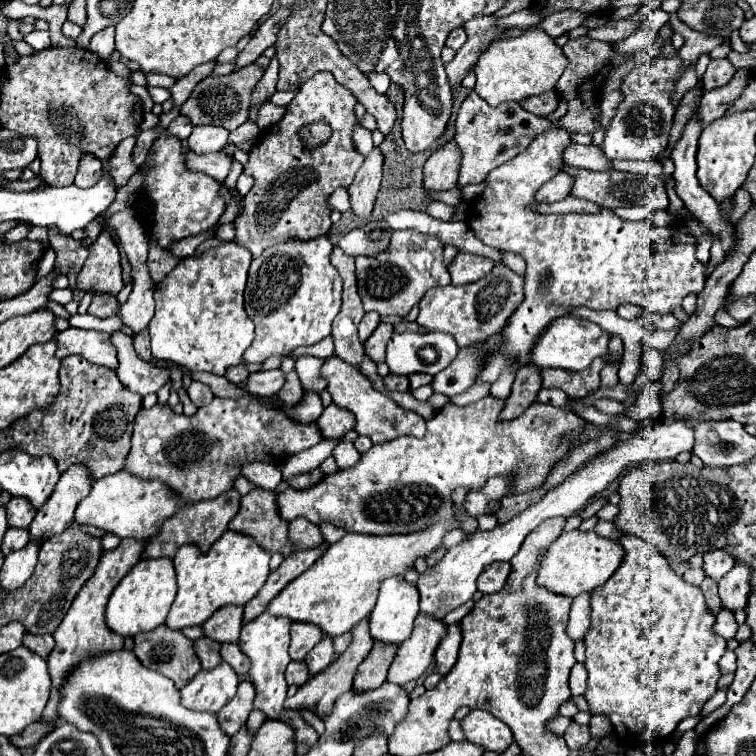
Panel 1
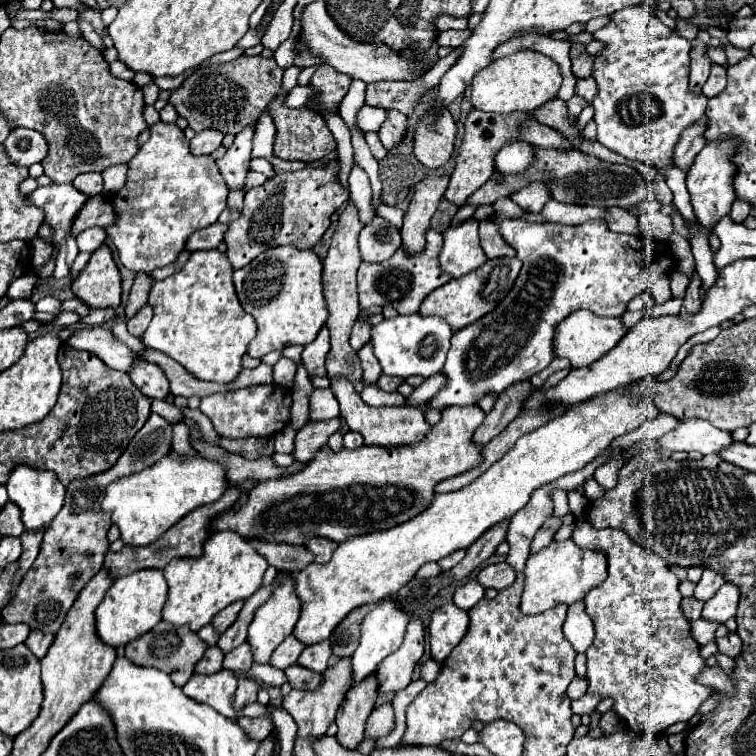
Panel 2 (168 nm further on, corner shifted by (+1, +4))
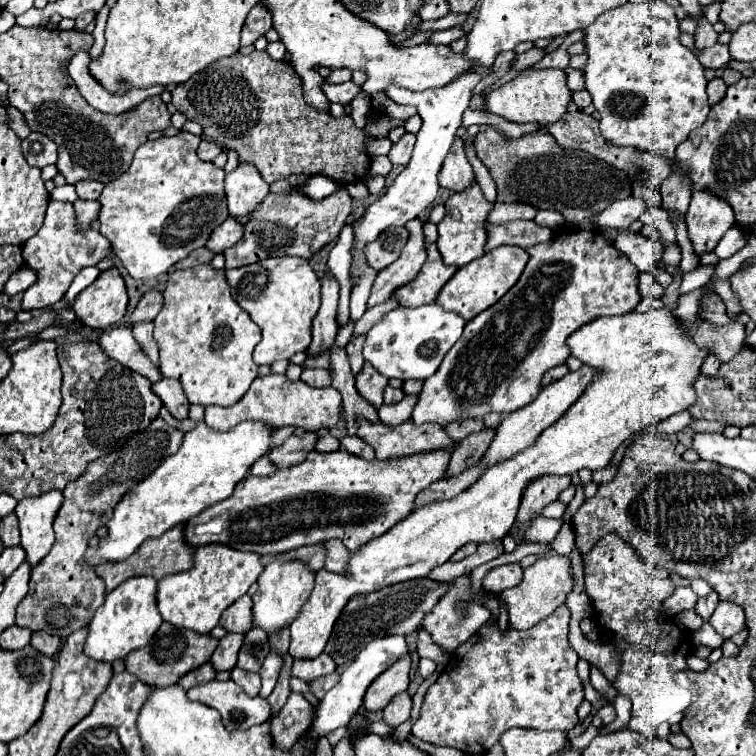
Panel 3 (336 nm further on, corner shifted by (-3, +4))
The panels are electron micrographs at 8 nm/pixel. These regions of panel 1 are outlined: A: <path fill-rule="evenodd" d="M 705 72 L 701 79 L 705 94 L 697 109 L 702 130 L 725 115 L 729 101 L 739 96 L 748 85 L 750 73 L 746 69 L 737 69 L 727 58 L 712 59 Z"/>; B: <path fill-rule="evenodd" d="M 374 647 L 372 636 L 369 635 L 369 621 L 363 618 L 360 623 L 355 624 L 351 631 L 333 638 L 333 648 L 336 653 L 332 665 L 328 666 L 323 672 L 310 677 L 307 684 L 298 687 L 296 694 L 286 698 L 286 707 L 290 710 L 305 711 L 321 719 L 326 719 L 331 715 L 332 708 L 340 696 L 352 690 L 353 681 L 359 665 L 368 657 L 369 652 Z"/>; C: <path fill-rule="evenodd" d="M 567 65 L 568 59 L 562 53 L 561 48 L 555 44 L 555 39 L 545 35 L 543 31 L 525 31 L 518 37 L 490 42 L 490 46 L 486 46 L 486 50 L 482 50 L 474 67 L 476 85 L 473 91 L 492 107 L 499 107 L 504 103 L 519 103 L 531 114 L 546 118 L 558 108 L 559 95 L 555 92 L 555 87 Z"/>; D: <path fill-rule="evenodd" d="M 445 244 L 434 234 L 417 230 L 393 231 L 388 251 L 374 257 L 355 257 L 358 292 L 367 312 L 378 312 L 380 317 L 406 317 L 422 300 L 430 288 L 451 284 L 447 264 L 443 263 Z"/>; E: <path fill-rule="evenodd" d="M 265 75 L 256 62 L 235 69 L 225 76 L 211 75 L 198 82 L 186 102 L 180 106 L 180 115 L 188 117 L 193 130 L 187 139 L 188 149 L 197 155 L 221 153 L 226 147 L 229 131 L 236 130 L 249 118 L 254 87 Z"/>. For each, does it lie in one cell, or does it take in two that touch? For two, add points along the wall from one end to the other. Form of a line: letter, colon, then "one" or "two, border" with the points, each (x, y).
A: two, border (736, 68), (732, 78), (723, 86), (705, 91)
B: two, border (351, 631), (351, 642), (341, 653), (336, 655)
C: two, border (554, 90), (546, 91), (540, 95), (528, 96), (518, 102)
D: one
E: two, border (193, 127), (196, 125), (212, 124), (229, 130)

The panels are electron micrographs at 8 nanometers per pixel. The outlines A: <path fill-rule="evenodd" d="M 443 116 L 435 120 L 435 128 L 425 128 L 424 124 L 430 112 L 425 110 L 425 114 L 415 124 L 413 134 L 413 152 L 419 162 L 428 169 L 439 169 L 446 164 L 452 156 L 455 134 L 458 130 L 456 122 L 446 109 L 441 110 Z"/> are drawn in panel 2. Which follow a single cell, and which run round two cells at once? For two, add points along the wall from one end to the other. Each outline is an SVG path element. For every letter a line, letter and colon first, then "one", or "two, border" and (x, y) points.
A: one

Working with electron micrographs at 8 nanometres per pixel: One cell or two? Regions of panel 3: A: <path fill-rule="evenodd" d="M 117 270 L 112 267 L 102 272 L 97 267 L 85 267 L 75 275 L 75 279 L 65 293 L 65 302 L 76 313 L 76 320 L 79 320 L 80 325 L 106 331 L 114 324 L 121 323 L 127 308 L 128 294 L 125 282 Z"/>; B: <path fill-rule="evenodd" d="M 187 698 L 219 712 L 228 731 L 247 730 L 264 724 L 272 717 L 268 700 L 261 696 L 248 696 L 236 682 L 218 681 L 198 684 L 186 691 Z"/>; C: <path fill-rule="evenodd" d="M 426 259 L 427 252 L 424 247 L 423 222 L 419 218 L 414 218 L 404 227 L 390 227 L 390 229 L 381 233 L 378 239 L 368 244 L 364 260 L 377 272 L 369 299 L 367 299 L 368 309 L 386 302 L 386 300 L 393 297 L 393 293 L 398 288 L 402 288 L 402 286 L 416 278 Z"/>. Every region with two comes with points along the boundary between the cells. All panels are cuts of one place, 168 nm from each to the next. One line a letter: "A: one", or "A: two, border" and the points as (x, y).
A: two, border (101, 271), (74, 298), (70, 306)
B: one
C: two, border (404, 226), (408, 232), (408, 239), (400, 254), (394, 261), (377, 273)

